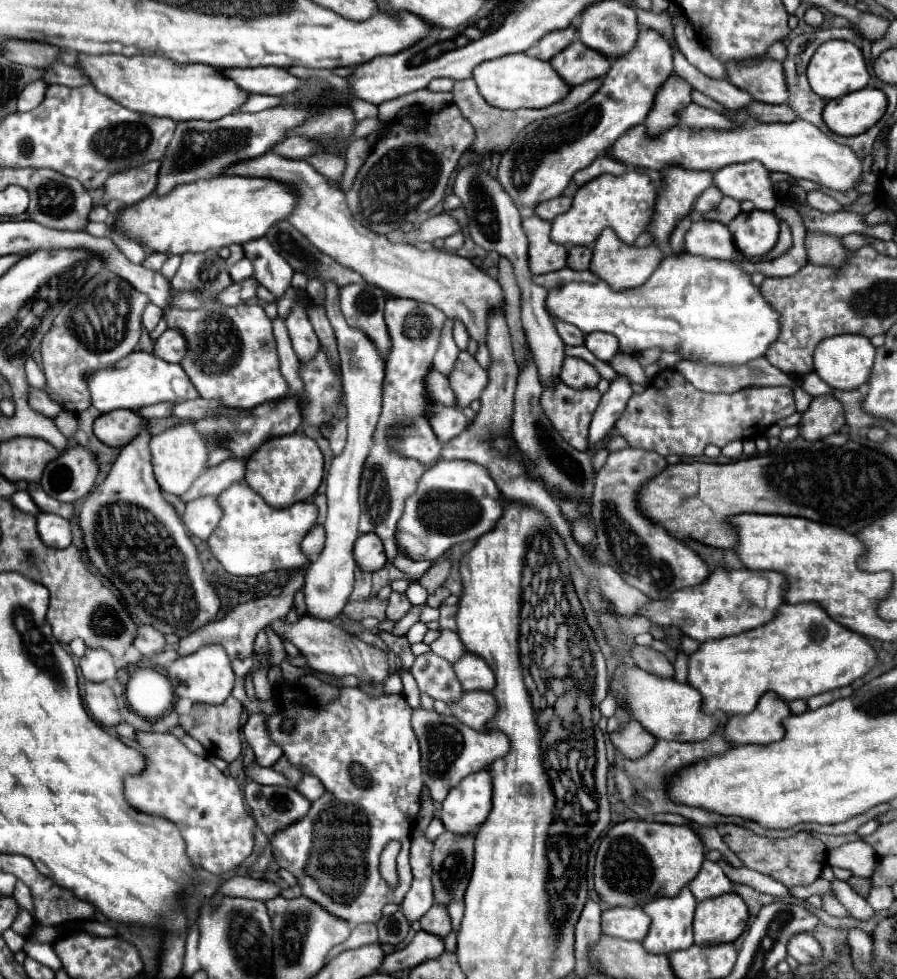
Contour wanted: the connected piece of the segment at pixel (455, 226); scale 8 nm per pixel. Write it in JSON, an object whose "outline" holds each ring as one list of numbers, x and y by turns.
{"outline":[[437,214,437,216,429,218,429,220,425,220,421,224,421,228,413,230,413,232,407,232,407,234,403,234,403,232,391,232,389,240,391,242,403,242,403,244,415,244,419,240,433,242,437,238,447,238,447,236,459,232,459,230,461,230,459,222,453,216,449,216,449,214]]}

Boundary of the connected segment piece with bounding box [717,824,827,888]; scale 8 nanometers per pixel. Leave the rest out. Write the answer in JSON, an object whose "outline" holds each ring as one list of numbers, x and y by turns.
{"outline":[[723,824,717,826,721,838,725,840,725,844,743,860,743,864,751,870,757,870,761,874,769,874,775,880,783,882,785,886,797,886,797,884,813,884,821,870,823,864,827,860,827,848,825,844,811,836,809,832,799,832,787,840,769,840,769,838,761,838,757,834,753,834,751,830,743,828,743,826,735,826,735,824]]}

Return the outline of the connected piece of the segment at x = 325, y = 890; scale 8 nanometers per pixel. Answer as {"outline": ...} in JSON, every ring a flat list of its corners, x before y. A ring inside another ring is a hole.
{"outline":[[343,688,339,698,333,700,329,706,319,708,313,706,307,696,299,690,283,692,281,694,283,712,297,720,297,726,291,734,281,732,281,714,273,714,269,718,269,732,271,738,283,748,283,754,289,758,291,764,301,768,305,774,317,776,325,782,327,794,311,804,309,814,287,826,285,830,277,832,271,838,273,858,275,862,289,870,301,890,319,906,325,906,329,914,341,918,349,924,365,924,365,922,379,922,381,910,385,904,401,904,409,886,411,886,411,866,409,866,409,836,413,828,413,820,421,808,421,752,417,736,411,728,411,708,401,694,393,696,379,696,369,698,369,694,361,692,359,688],[345,808,353,808,357,816,345,816],[391,840,401,840,401,852,397,856,397,872,399,872,399,886,391,890,379,874,379,856,383,848]]}

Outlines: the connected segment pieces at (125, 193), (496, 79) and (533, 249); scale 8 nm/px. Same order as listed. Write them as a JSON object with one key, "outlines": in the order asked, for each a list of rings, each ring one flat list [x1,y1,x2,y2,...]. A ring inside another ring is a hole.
{"outlines":[[[147,162,143,166,137,166,133,170,125,170,121,174,113,174,107,184,105,184,105,200,101,204,107,204,109,200,119,200,123,204,135,204,139,200,143,200,145,196,153,194,157,188,157,170,159,170,159,162]],[[509,54,501,56,489,62,481,62,473,70,471,76,479,88,479,94,489,102,491,106,505,108,505,110,517,110,517,108,547,108,567,96,571,90,559,74,549,66,549,62,529,58,527,54]],[[531,216,523,220,523,230,529,238,529,268,533,274,547,274,565,268,567,248,549,238,551,222]]]}

